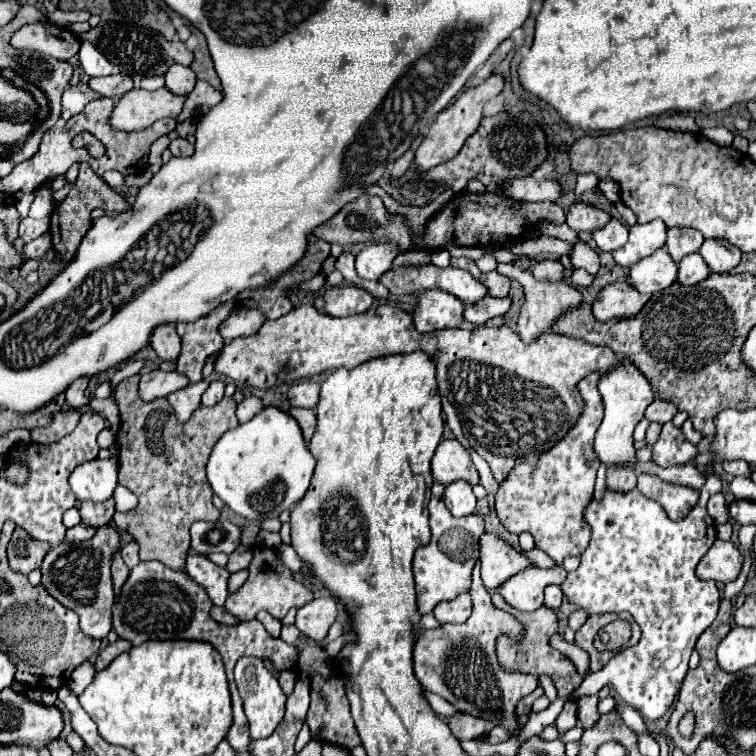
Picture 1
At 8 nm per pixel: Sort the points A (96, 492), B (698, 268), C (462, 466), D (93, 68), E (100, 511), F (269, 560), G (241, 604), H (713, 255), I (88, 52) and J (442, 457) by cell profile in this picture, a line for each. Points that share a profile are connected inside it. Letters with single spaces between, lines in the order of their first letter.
A
B
C J
D I
E
F G
H

